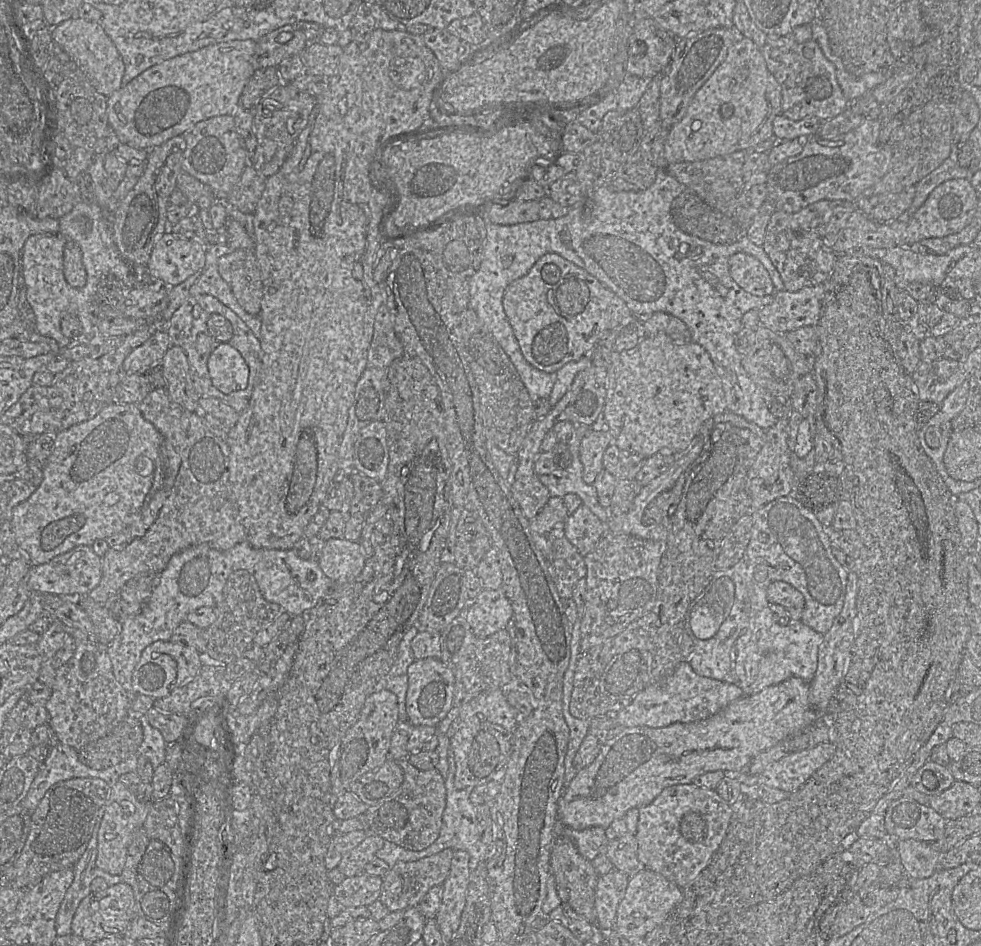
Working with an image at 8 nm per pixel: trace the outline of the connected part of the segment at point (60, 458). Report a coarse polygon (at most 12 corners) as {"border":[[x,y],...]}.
{"border":[[111,400],[53,437],[13,510],[41,566],[128,529],[166,485],[162,437]]}

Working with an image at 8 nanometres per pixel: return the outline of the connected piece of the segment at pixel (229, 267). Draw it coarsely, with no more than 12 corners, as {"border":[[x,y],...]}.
{"border":[[232,249],[218,272],[239,305],[260,315],[254,250]]}

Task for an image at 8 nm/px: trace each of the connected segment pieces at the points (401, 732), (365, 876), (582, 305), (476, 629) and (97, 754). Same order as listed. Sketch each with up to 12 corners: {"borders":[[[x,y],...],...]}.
{"borders":[[[398,722],[390,758],[409,757],[434,735],[435,726]],[[365,871],[333,886],[344,906],[381,898],[383,875]],[[549,254],[503,306],[541,370],[585,357],[609,327],[601,280]],[[502,587],[479,590],[463,603],[475,636],[506,629],[514,608]],[[125,717],[103,738],[78,750],[92,769],[136,753],[142,728]]]}

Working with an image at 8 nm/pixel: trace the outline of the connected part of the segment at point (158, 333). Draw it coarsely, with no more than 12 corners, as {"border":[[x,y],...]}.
{"border":[[155,329],[125,359],[122,374],[156,370],[170,346]]}

